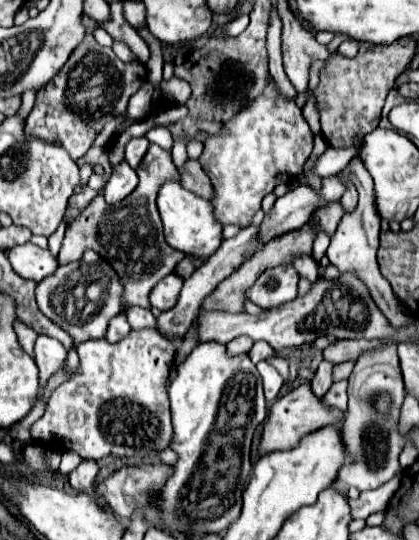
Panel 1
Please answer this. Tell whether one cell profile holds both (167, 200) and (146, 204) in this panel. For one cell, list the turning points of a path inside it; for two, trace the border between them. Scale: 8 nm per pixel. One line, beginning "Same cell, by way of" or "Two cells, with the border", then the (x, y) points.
Two cells, with the border (181, 183), (167, 181), (159, 189), (157, 207), (163, 224), (166, 242), (172, 248), (184, 252), (186, 256)

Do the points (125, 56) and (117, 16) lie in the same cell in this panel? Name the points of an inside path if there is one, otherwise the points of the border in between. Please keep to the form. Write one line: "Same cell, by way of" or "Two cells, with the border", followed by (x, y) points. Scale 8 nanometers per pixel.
Two cells, with the border (114, 41), (120, 41), (126, 44), (126, 46), (128, 46), (128, 48), (130, 48), (130, 50), (132, 50), (132, 52), (137, 56), (137, 61)

